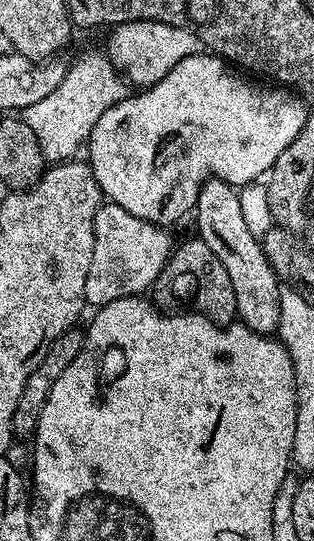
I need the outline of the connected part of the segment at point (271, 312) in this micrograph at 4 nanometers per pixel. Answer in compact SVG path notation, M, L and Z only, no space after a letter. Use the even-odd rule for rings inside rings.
M208 178L199 190L199 200L195 202L193 215L194 218L199 218L198 238L203 239L205 245L217 253L217 257L221 257L221 265L225 265L229 281L233 281L238 318L254 331L271 335L279 326L281 280L269 257L265 257L260 236L249 233L249 225L245 225L239 191L231 188L225 180L215 178Z

